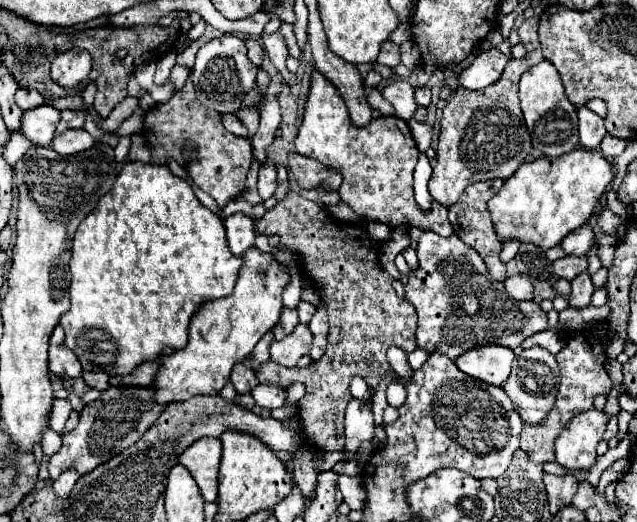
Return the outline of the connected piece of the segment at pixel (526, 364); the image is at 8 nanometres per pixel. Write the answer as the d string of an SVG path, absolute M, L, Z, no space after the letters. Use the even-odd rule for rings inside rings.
M534 346L534 348L524 350L516 358L516 364L512 366L512 374L508 376L508 380L504 382L502 388L510 396L520 418L528 424L538 424L538 422L546 420L546 416L554 404L554 396L558 392L558 386L560 386L560 370L558 370L554 356L548 350Z

